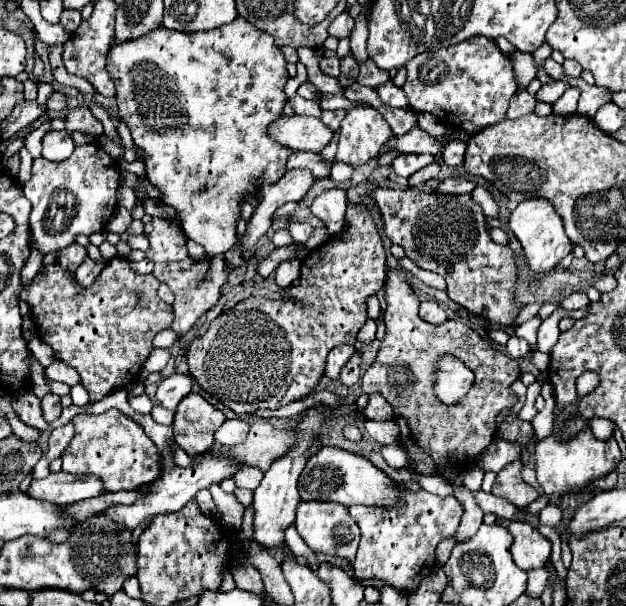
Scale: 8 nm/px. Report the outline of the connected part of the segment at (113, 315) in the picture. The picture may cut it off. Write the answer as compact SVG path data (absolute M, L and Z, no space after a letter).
M112 258L106 264L106 268L100 272L100 276L94 280L92 286L80 288L76 284L76 280L70 278L68 270L64 270L58 262L54 262L54 264L46 266L44 270L40 270L28 286L22 286L20 300L28 302L28 306L30 306L38 336L46 344L52 346L52 350L56 352L56 358L60 362L64 362L80 372L80 378L82 378L80 384L88 390L90 402L98 402L112 390L134 384L138 380L142 364L146 362L148 354L154 348L152 346L154 336L160 330L170 328L170 324L174 320L174 310L170 304L166 304L158 298L158 294L156 294L158 284L160 282L152 274L144 274L144 276L136 274L130 270L126 260Z

